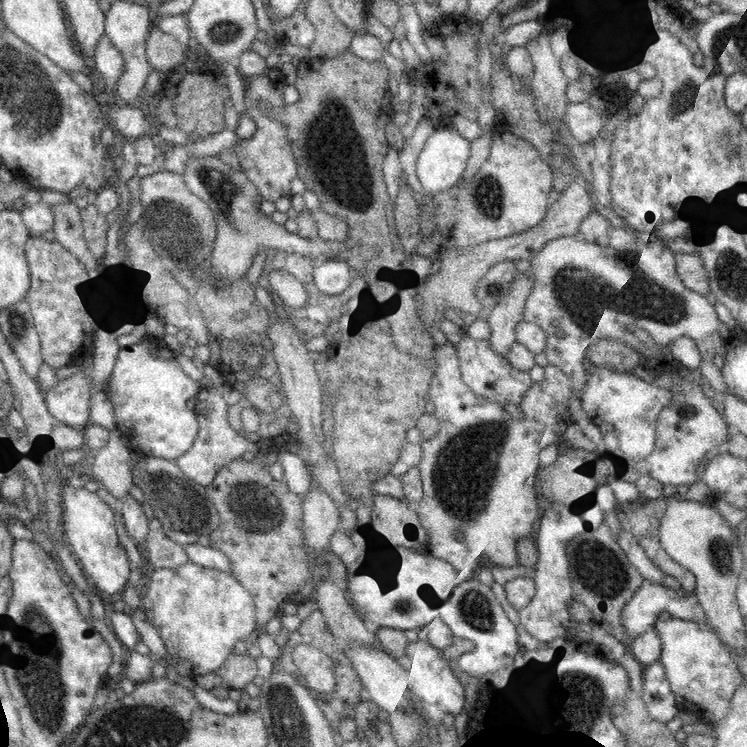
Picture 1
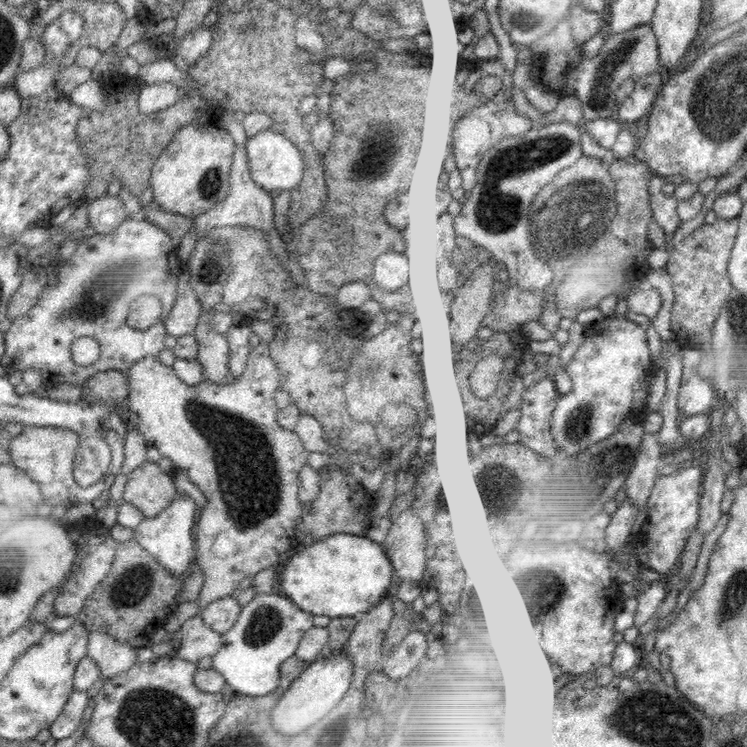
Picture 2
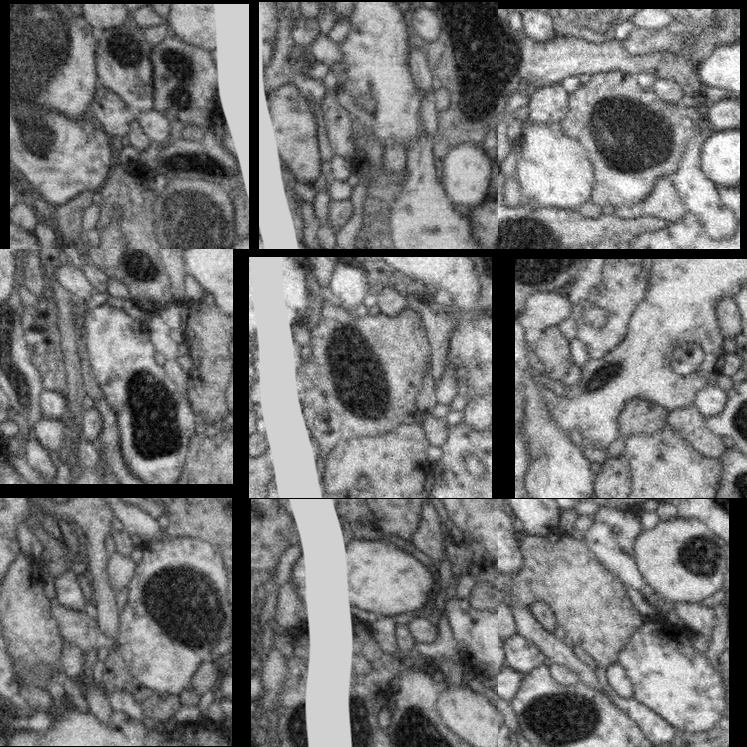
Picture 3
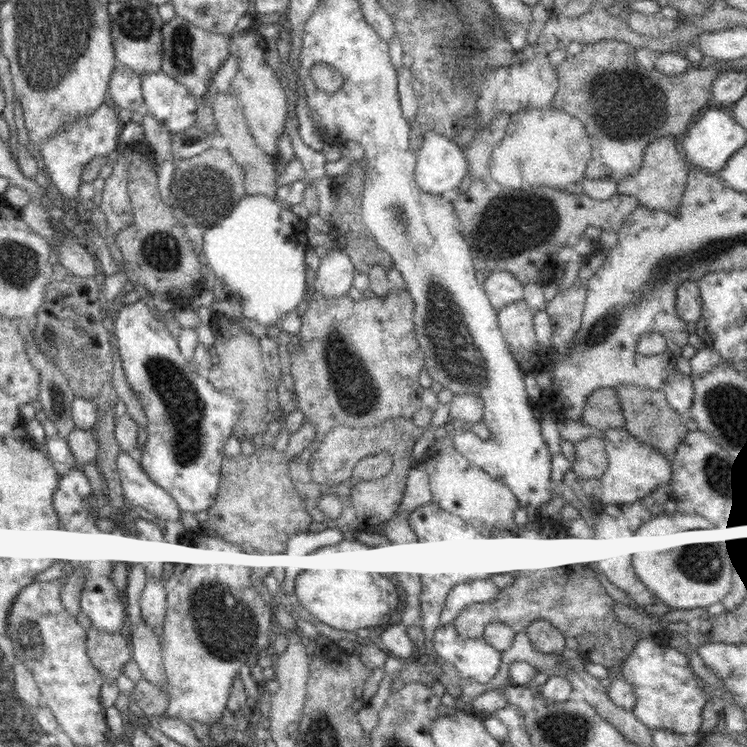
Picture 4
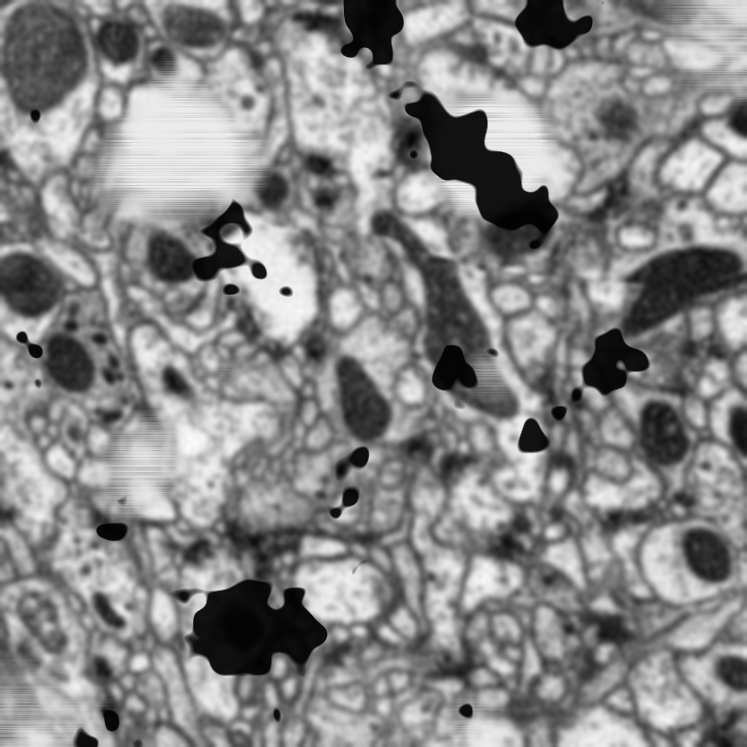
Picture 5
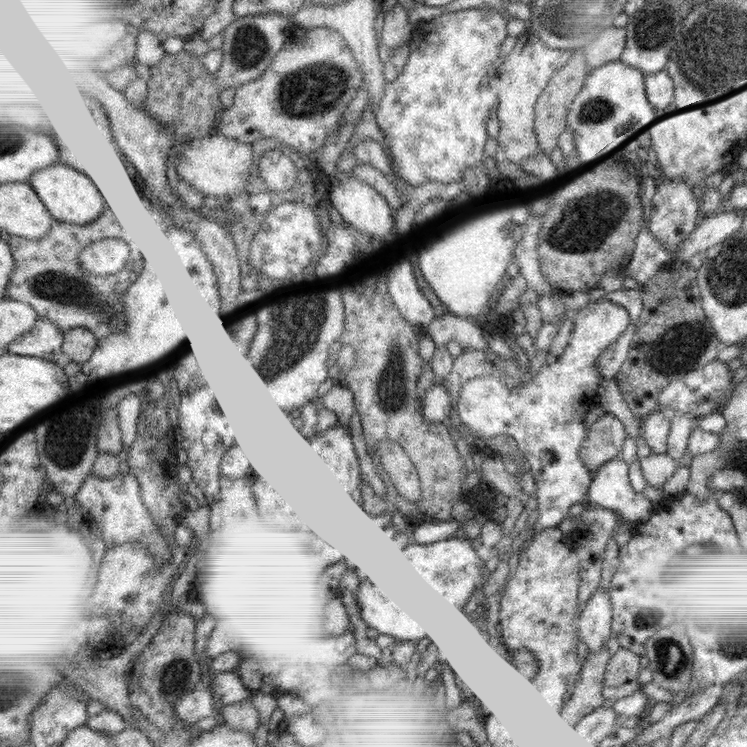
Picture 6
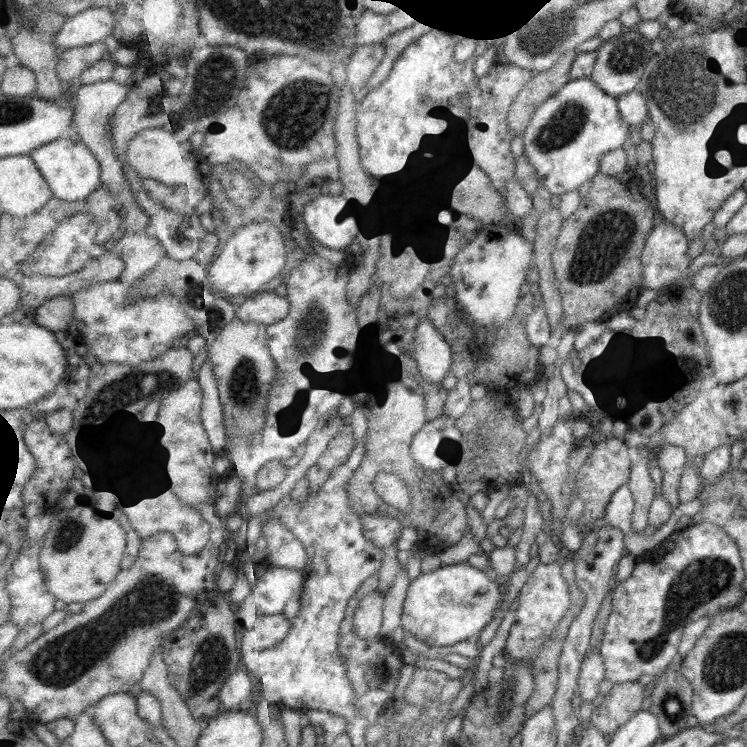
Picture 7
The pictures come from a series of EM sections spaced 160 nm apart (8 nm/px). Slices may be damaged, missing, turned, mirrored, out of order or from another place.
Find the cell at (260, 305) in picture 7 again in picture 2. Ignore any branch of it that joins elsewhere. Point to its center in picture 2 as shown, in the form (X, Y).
(182, 319)

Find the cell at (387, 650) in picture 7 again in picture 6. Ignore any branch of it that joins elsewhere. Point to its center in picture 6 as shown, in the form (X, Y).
(327, 586)

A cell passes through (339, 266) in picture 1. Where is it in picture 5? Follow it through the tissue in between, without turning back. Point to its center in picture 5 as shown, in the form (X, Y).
(344, 308)

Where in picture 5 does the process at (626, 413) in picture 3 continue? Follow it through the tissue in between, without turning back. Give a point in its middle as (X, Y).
(616, 432)

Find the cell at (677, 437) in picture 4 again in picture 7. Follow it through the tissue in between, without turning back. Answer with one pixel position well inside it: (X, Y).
(116, 391)

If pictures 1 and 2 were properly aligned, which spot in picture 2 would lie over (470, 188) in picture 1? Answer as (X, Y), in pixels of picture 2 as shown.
(240, 177)

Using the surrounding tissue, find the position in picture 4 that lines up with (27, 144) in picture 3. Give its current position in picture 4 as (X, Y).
(39, 121)

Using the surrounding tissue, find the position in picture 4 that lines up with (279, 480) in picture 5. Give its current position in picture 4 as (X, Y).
(267, 476)

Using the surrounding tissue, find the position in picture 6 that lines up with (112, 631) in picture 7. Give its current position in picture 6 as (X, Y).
(71, 657)

